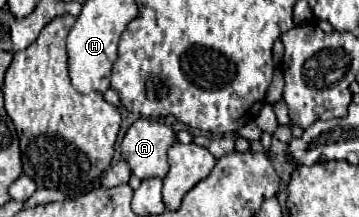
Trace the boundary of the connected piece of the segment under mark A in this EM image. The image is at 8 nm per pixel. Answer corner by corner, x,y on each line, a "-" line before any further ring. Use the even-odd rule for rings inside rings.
137,119
121,141
121,155
129,163
131,173
141,181
165,177
169,171
167,149
173,143
175,133
171,127
149,119

